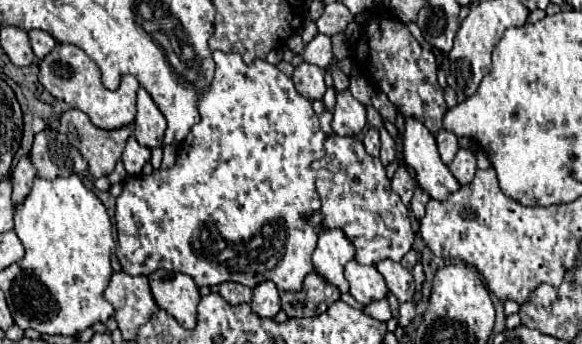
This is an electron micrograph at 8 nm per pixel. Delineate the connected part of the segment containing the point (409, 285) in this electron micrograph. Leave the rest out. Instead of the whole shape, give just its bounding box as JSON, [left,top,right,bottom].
[377,260,417,302]

